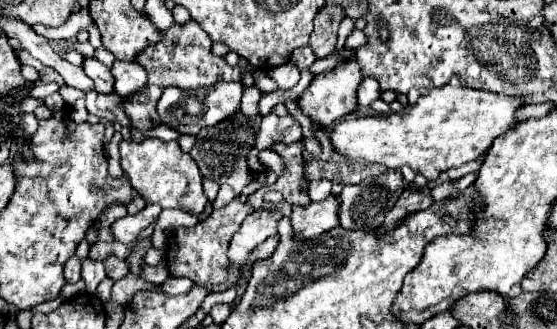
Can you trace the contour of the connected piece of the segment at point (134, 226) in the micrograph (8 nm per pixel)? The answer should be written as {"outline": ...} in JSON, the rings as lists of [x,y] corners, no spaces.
{"outline":[[[146,204],[142,212],[138,212],[136,216],[120,218],[118,222],[114,222],[114,226],[110,230],[112,230],[112,234],[116,236],[118,242],[132,244],[140,236],[140,232],[144,228],[148,228],[158,218],[160,212],[162,212],[162,208],[158,204]]]}

